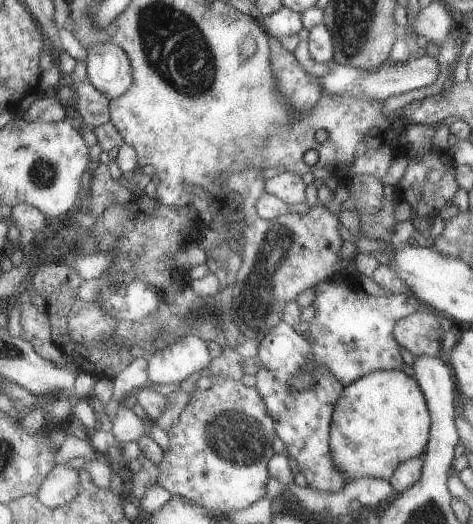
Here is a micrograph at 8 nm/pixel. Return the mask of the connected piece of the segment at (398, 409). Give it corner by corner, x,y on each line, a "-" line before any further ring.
375,370
356,382
343,387
340,398
334,403
330,421
328,446
332,463
344,473
346,482
356,477
372,477
388,480
400,463
419,457
424,452
430,433
430,417
426,401
413,377
401,370

